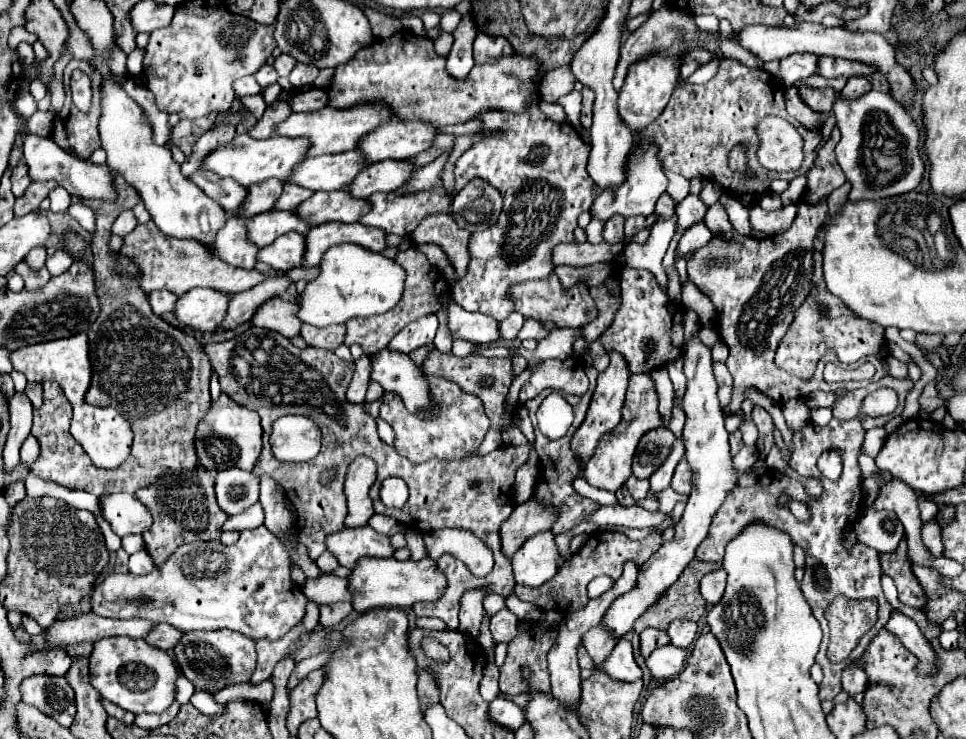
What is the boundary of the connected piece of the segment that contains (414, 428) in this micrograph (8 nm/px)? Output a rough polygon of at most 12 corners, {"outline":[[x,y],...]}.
{"outline":[[425,375],[443,419],[383,393],[379,417],[413,463],[465,459],[485,439],[479,397]]}

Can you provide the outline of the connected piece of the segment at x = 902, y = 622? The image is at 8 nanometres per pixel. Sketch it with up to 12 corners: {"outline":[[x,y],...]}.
{"outline":[[899,611],[885,629],[915,657],[921,673],[935,673],[935,651],[921,629]]}

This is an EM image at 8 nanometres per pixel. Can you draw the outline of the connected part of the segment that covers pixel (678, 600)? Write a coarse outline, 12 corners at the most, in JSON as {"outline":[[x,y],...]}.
{"outline":[[693,559],[677,583],[635,621],[633,631],[665,629],[675,619],[699,621],[707,601],[705,573],[721,563]]}

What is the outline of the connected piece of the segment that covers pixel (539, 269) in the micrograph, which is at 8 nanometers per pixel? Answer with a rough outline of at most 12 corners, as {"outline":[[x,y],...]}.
{"outline":[[539,103],[483,111],[455,161],[505,209],[453,299],[503,321],[595,195],[589,147]]}

